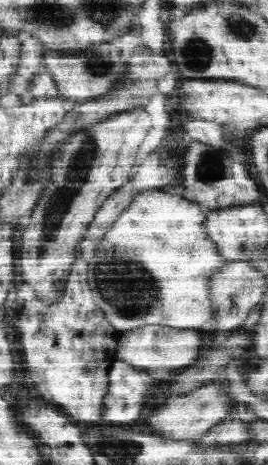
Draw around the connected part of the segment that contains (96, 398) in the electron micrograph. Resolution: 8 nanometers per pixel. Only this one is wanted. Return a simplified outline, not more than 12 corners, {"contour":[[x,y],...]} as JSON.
{"contour":[[79,257],[55,305],[19,302],[23,366],[75,423],[101,425],[121,339]]}

